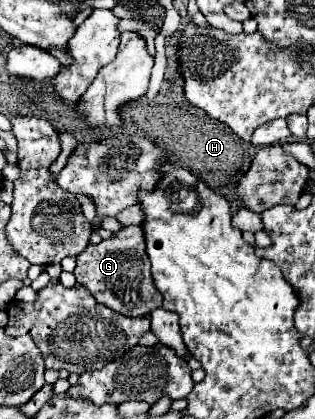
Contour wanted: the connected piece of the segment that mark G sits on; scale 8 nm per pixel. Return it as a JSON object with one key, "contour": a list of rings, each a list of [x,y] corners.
{"contour":[[[124,227],[120,231],[114,233],[114,237],[100,241],[98,245],[88,245],[78,257],[76,257],[76,281],[80,285],[84,285],[98,303],[110,307],[112,311],[120,313],[120,315],[128,315],[128,317],[148,317],[152,309],[162,305],[162,295],[160,291],[154,287],[152,283],[152,275],[150,275],[150,261],[148,255],[144,251],[144,233],[140,227]]]}

